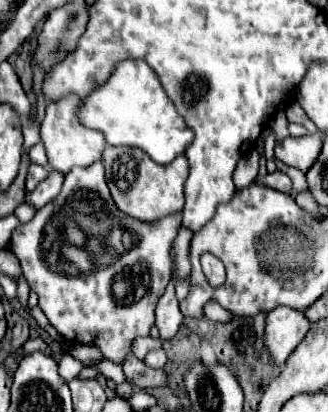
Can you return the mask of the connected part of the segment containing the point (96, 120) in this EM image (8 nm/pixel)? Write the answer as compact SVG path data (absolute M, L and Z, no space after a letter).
M125 59L115 65L107 83L83 97L77 109L77 117L85 127L101 131L107 145L139 147L155 163L161 165L173 161L173 157L183 153L193 139L191 129L175 111L175 105L165 95L157 75L143 59Z

